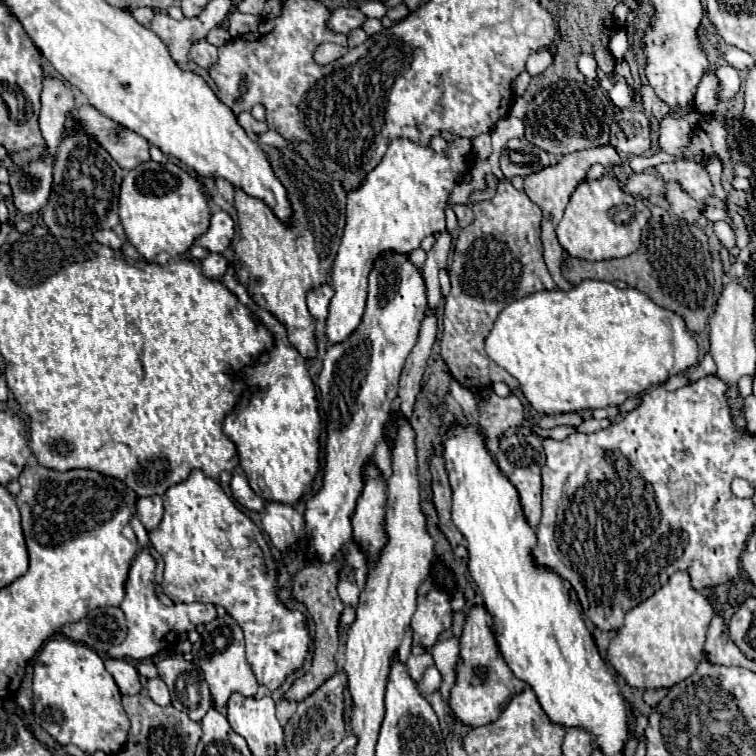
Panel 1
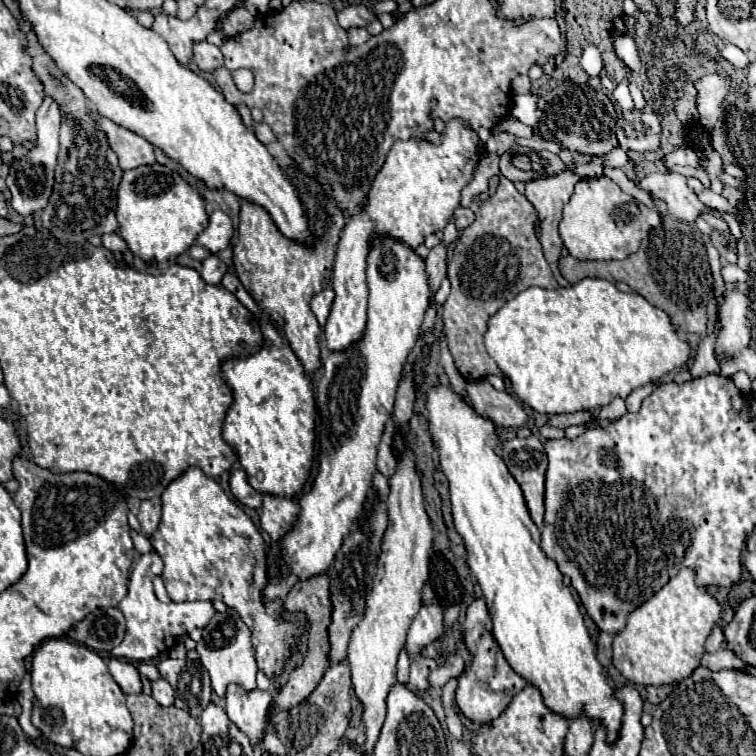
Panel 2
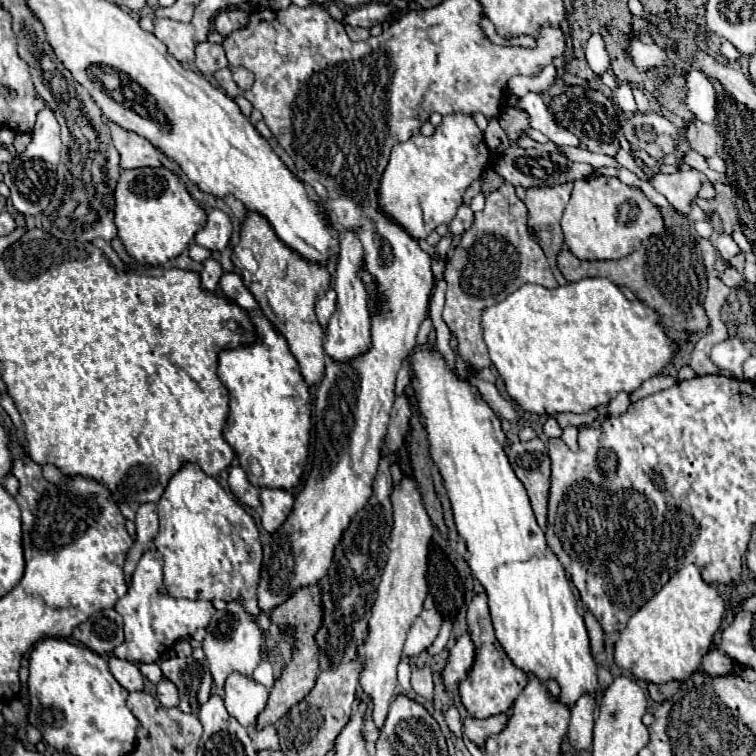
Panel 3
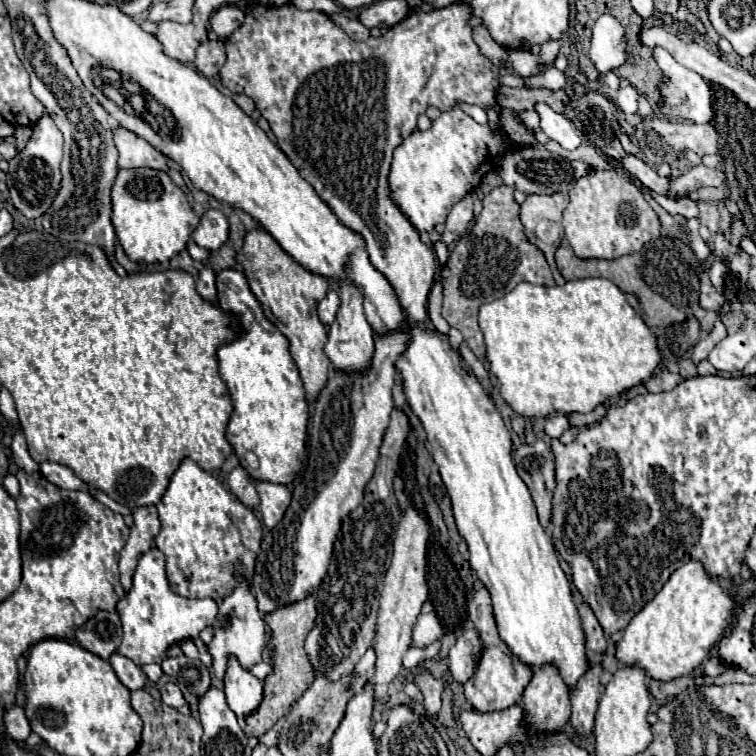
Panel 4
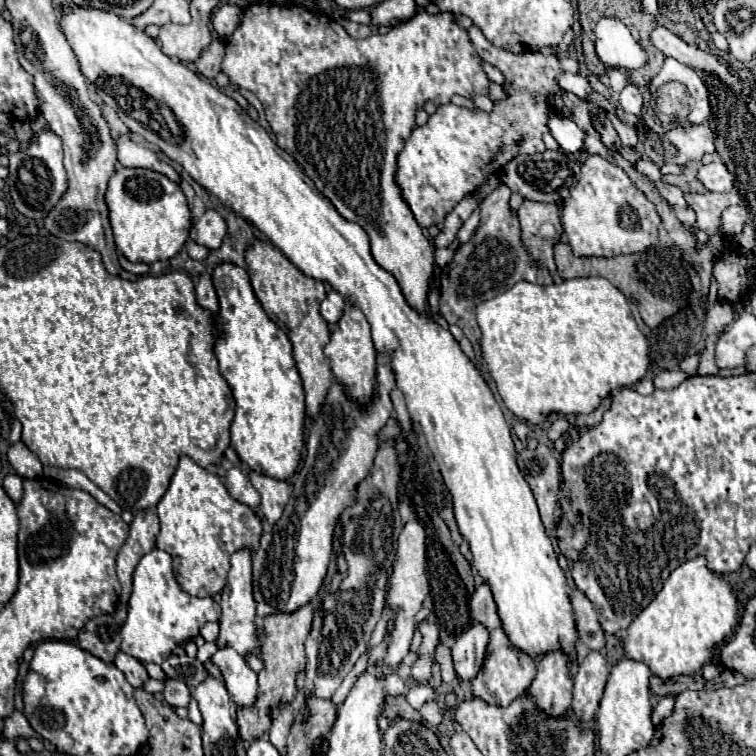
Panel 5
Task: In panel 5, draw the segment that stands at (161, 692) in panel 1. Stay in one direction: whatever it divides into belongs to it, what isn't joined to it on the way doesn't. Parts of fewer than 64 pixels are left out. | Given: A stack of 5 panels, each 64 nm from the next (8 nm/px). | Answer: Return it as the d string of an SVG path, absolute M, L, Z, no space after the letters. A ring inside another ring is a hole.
M168 680L162 694L164 694L166 702L170 706L174 706L174 708L180 708L180 706L186 708L190 704L190 700L192 700L190 688L184 682L180 682L180 680Z

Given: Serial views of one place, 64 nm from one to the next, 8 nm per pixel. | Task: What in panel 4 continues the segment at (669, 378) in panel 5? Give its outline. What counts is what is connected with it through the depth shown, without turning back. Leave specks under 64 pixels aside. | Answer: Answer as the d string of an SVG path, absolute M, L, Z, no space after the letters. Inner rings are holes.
M662 370L662 372L654 374L654 376L646 382L646 388L648 388L650 392L664 392L664 390L676 388L680 382L682 382L682 376L680 376L680 374L672 374L672 372L668 372L668 370Z

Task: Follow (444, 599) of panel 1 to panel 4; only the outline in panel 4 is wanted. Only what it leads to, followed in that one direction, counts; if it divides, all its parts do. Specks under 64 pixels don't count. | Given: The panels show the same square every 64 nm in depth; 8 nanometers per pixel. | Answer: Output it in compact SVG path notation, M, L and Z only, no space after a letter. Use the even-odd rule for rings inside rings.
M434 612L430 614L420 614L416 624L414 624L414 634L412 634L412 646L418 646L418 648L426 648L430 646L432 642L440 640L442 638L442 626L436 618Z

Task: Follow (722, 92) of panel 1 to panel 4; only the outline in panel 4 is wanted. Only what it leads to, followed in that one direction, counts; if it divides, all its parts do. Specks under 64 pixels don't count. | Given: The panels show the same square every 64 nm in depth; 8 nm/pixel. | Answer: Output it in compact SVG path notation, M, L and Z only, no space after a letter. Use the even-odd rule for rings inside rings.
M656 48L654 50L654 58L662 70L662 80L658 84L658 92L664 98L664 102L660 104L660 112L672 120L690 120L694 124L706 124L712 120L714 112L712 112L712 92L710 86L704 82L704 78L700 74L696 74L694 70L684 68L682 64L678 64L666 50Z

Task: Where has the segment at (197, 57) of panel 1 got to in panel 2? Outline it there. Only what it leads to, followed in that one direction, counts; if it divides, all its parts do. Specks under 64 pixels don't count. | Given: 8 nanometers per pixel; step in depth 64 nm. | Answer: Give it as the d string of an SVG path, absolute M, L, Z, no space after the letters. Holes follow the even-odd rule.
M204 40L194 46L194 64L202 72L214 72L216 68L220 68L224 64L224 56L218 46Z

